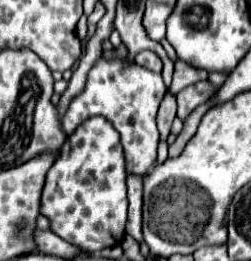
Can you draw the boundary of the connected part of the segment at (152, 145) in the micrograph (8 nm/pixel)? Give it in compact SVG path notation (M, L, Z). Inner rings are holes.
M101 59L89 71L83 91L71 99L65 115L61 117L61 125L71 135L71 131L75 131L83 121L95 115L105 117L121 135L127 173L143 177L157 159L159 129L155 123L155 115L165 91L167 87L159 73L153 73L127 59Z

